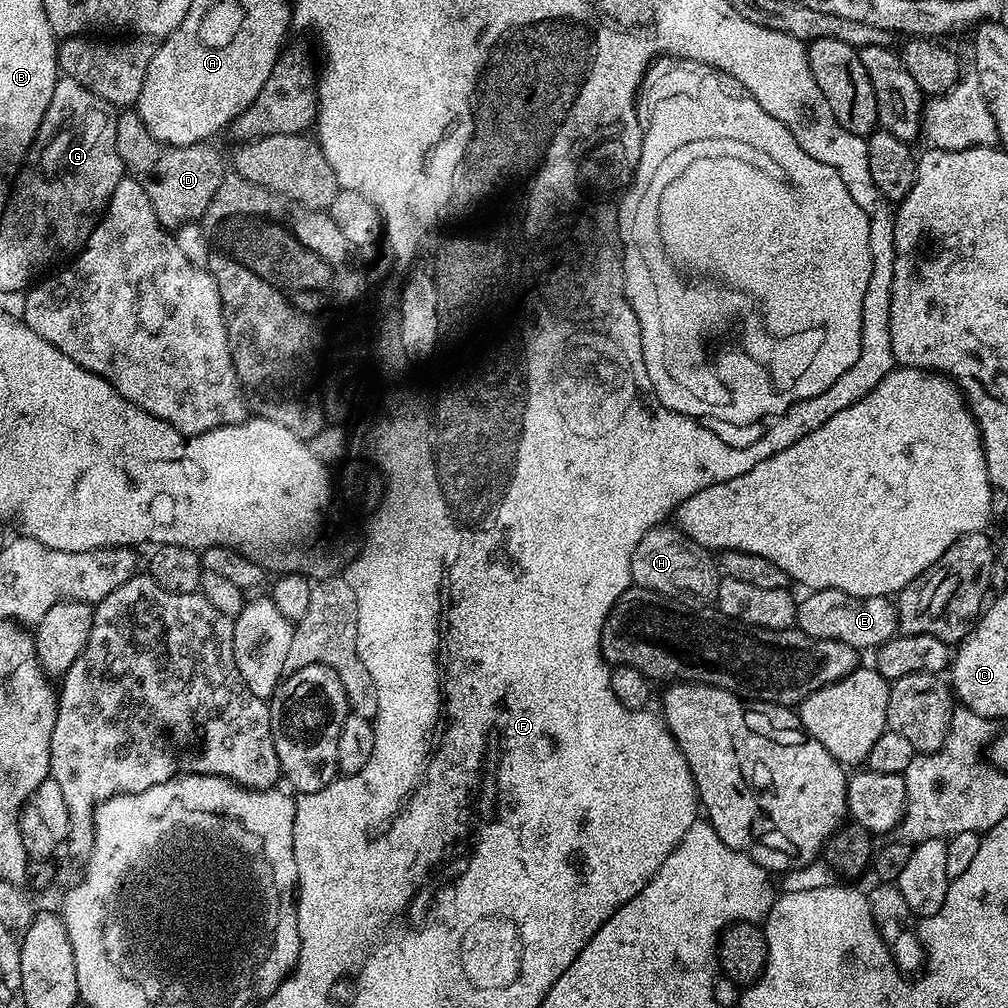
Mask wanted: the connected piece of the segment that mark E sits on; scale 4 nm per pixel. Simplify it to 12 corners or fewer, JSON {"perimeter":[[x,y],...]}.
{"perimeter":[[818,588],[796,624],[814,638],[875,650],[897,635],[887,596]]}

